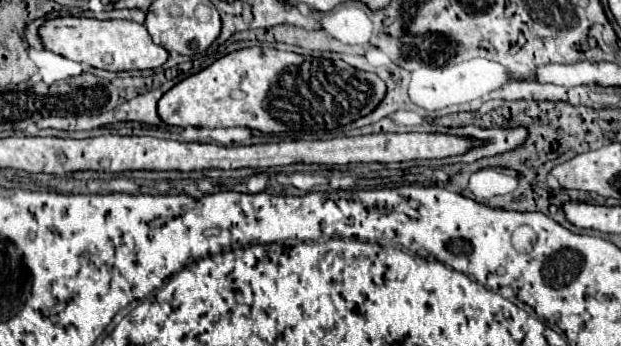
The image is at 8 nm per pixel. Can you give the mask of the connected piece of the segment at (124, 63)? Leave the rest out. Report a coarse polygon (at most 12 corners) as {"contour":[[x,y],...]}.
{"contour":[[60,17],[44,47],[106,69],[156,69],[170,53],[134,21]]}

